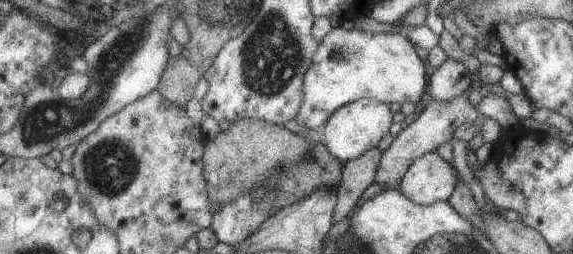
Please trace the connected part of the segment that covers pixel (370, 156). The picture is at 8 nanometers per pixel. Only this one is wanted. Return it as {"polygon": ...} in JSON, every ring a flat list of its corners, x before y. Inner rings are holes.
{"polygon":[[376,147,364,156,346,163,339,203,335,210,335,226,350,218,354,207,362,202,368,188,377,181,384,153]]}

